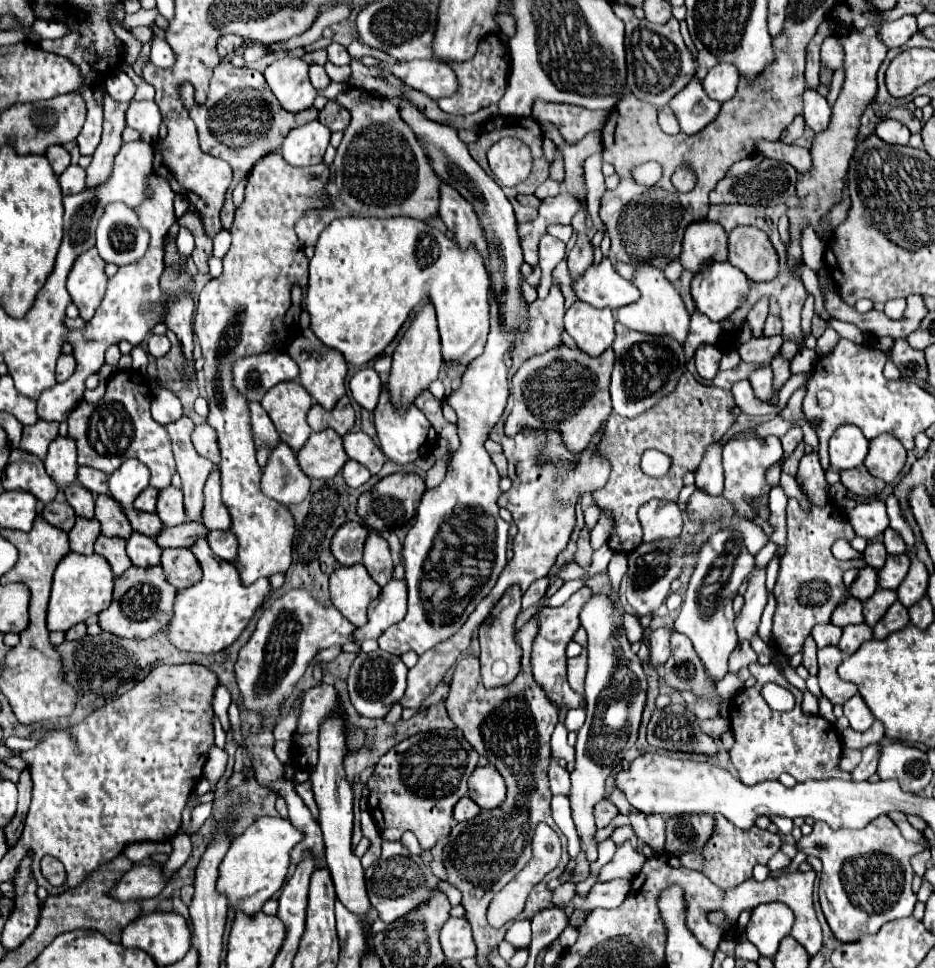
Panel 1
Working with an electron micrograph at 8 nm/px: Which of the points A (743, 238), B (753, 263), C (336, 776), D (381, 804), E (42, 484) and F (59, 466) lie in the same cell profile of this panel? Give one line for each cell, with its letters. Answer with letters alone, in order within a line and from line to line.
A B
C
D
E
F

